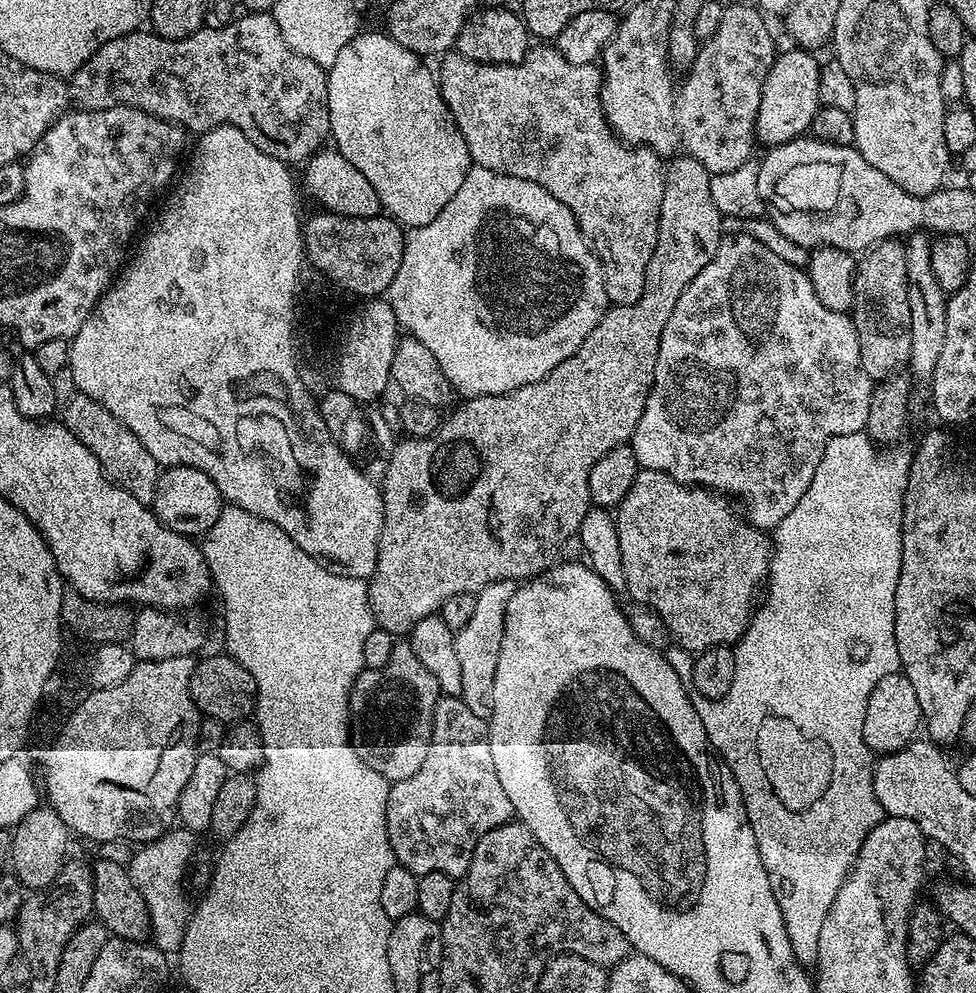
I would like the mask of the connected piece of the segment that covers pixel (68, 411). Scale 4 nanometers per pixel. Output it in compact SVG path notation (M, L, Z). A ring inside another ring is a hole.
M73 394L62 404L62 412L63 410L64 427L71 430L74 438L78 438L78 442L82 442L82 446L86 446L86 450L90 450L90 454L94 454L94 458L98 458L98 462L109 480L115 482L119 488L125 488L127 492L134 494L134 498L138 498L138 502L151 505L156 493L156 484L160 481L162 468L150 454L150 450L146 450L146 446L142 446L142 442L138 442L134 430L130 430L122 422L118 422L118 418L114 418L114 414L110 414L110 410L106 410L106 406L94 402L94 398L89 396Z

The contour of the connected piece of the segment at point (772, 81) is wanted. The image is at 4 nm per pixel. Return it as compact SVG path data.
M799 46L793 49L793 52L781 51L777 55L762 86L762 100L758 102L756 119L756 139L764 146L801 139L811 129L812 120L822 106L818 94L821 61L815 60L811 51Z

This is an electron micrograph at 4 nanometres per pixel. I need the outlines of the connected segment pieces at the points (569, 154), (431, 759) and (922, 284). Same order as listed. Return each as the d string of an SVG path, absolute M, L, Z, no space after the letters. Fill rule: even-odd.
M533 47L524 57L524 60L517 64L479 64L476 60L461 56L455 50L449 51L439 61L439 63L441 62L440 72L438 68L440 93L462 134L462 138L466 138L466 146L472 155L473 165L478 168L501 172L514 178L526 178L526 182L534 182L538 186L542 186L542 190L550 190L550 194L554 194L554 198L558 198L558 202L562 202L562 206L566 206L570 210L570 214L574 214L582 234L588 239L592 251L600 259L609 305L633 304L638 302L638 298L642 298L642 290L646 282L646 266L650 266L650 254L654 254L654 246L658 238L658 218L662 210L662 194L664 193L665 161L650 148L625 144L612 131L612 127L608 124L608 119L604 117L604 111L600 105L602 72L595 63L575 64L574 62L566 62L566 58L562 58L562 54L556 51L555 47L540 47L544 48Z
M441 695L440 701L434 706L434 718L432 719L432 737L430 738L430 750L426 750L426 762L422 762L421 768L410 774L410 778L395 781L389 787L388 797L386 798L386 834L392 847L392 854L395 863L399 867L413 872L417 878L426 874L441 872L453 878L462 878L472 861L474 848L481 841L483 836L490 834L498 826L509 823L513 819L514 813L510 798L506 798L506 789L503 788L502 782L498 782L498 770L494 770L494 758L490 758L490 738L488 737L488 720L478 718L470 706L461 700L459 696Z
M917 230L907 237L904 244L906 250L906 294L910 298L910 354L907 369L917 385L927 385L934 374L934 366L938 366L938 358L942 354L942 342L946 342L946 306L948 296L938 286L938 278L934 278L934 269L930 266L930 250L932 240L929 233Z

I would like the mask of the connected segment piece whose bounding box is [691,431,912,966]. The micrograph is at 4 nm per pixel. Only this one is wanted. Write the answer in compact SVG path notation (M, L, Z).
M865 431L842 434L828 443L822 454L822 462L818 462L818 470L814 470L814 478L810 478L810 486L806 486L806 494L798 498L798 506L794 506L794 510L790 510L790 514L786 514L786 518L782 518L782 522L774 530L774 539L771 541L772 558L768 561L766 577L768 597L761 608L759 605L755 609L748 629L734 645L734 682L730 682L730 690L717 700L706 698L695 691L691 693L692 705L706 730L708 741L724 765L732 771L734 782L738 782L740 800L746 806L750 826L758 842L758 854L762 854L762 866L766 866L766 874L770 878L770 890L774 890L778 910L782 912L782 918L786 922L786 934L796 955L796 963L805 966L815 965L818 958L818 937L821 935L822 922L825 921L827 911L852 871L867 835L886 816L884 807L874 794L874 753L866 746L862 726L866 722L866 702L870 702L870 694L876 690L878 682L901 671L898 642L894 638L894 598L898 590L898 574L902 570L904 491L908 485L912 452L900 447L888 446L881 450L872 443Z

